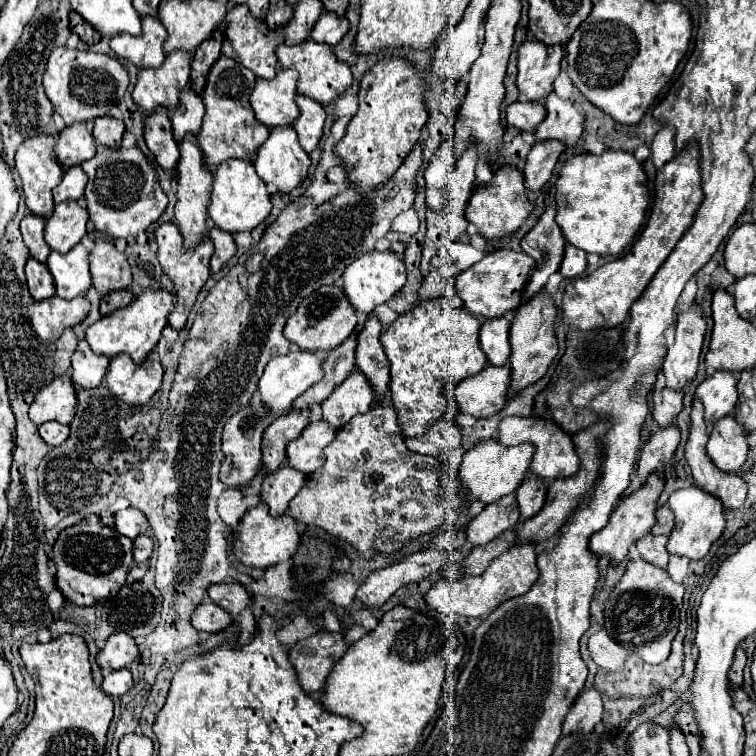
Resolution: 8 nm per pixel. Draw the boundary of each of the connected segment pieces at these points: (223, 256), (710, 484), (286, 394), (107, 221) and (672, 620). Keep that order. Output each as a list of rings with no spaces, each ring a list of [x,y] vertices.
[[[211,228],[209,236],[211,236],[213,244],[215,244],[215,252],[211,256],[211,272],[219,274],[221,268],[235,256],[237,244],[235,244],[231,234],[225,234],[223,230],[217,230],[217,228]]]
[[[699,398],[693,400],[693,412],[691,412],[691,432],[689,432],[689,440],[685,444],[685,458],[691,466],[691,474],[695,478],[695,484],[711,494],[715,494],[725,508],[739,508],[743,506],[745,498],[747,498],[747,486],[745,482],[737,476],[737,474],[727,474],[727,472],[721,472],[713,460],[707,456],[707,450],[705,450],[705,444],[707,444],[707,438],[709,438],[709,432],[707,432],[707,424],[703,420],[703,414],[705,414],[705,408],[703,408],[703,402]]]
[[[293,348],[285,356],[275,356],[269,362],[269,366],[265,366],[265,372],[259,380],[257,390],[261,392],[263,404],[271,412],[289,408],[299,394],[303,394],[307,388],[311,388],[323,378],[323,362],[325,362],[325,352],[311,352],[311,350],[301,350],[301,348]]]
[[[109,116],[97,118],[93,136],[95,142],[103,146],[97,146],[97,154],[81,164],[81,168],[89,176],[85,198],[87,198],[87,210],[91,214],[91,222],[95,224],[97,230],[101,230],[111,238],[137,236],[139,232],[155,224],[167,208],[167,196],[159,186],[155,168],[149,164],[147,156],[139,148],[131,148],[131,150],[121,148],[123,134],[125,134],[125,124],[121,120]]]
[[[631,560],[627,564],[627,572],[605,602],[605,630],[629,652],[639,654],[649,664],[659,664],[669,656],[671,642],[679,632],[683,592],[683,584],[673,582],[665,570],[645,560]]]

